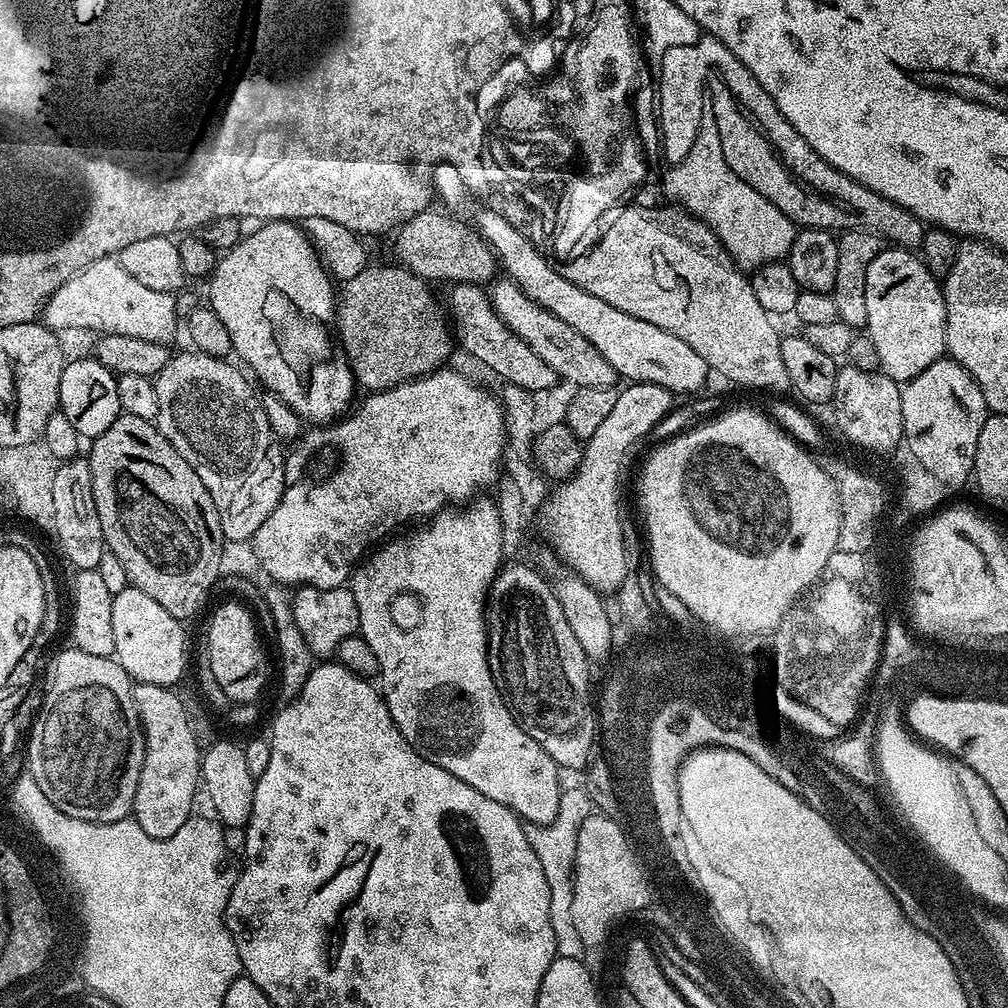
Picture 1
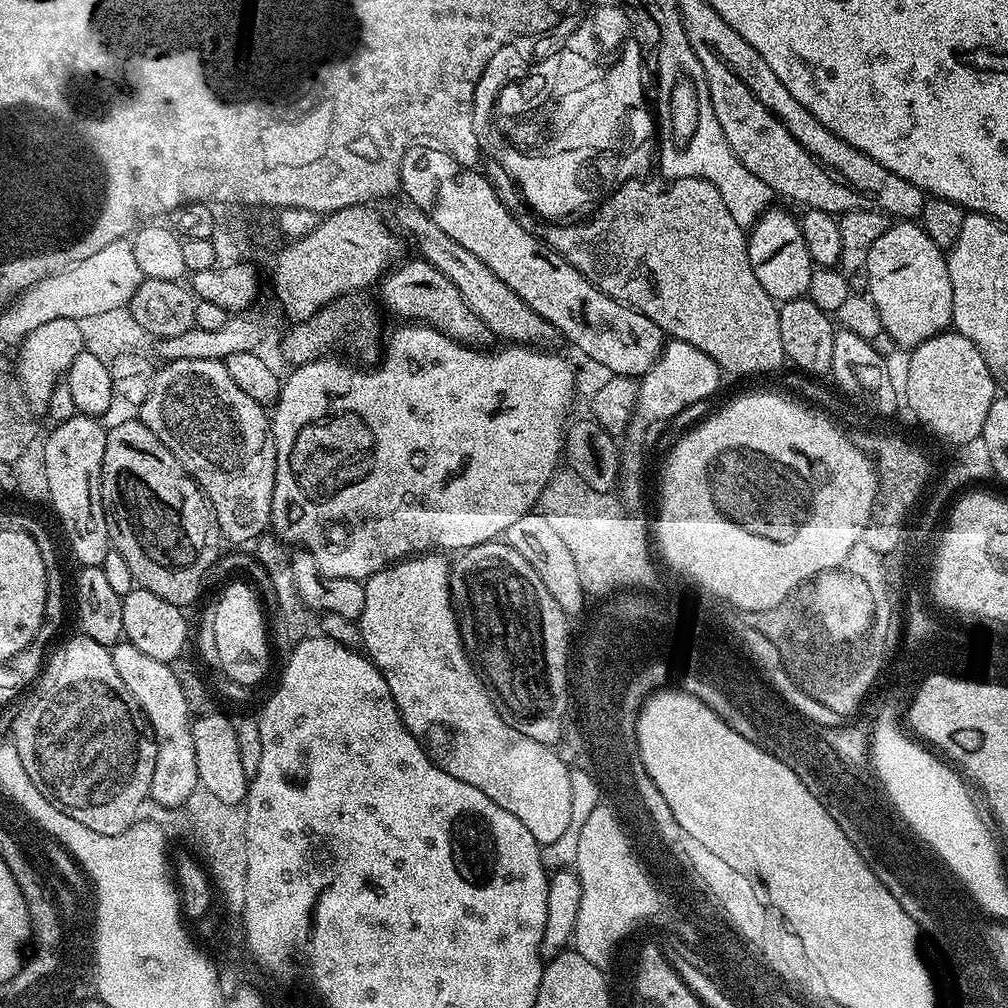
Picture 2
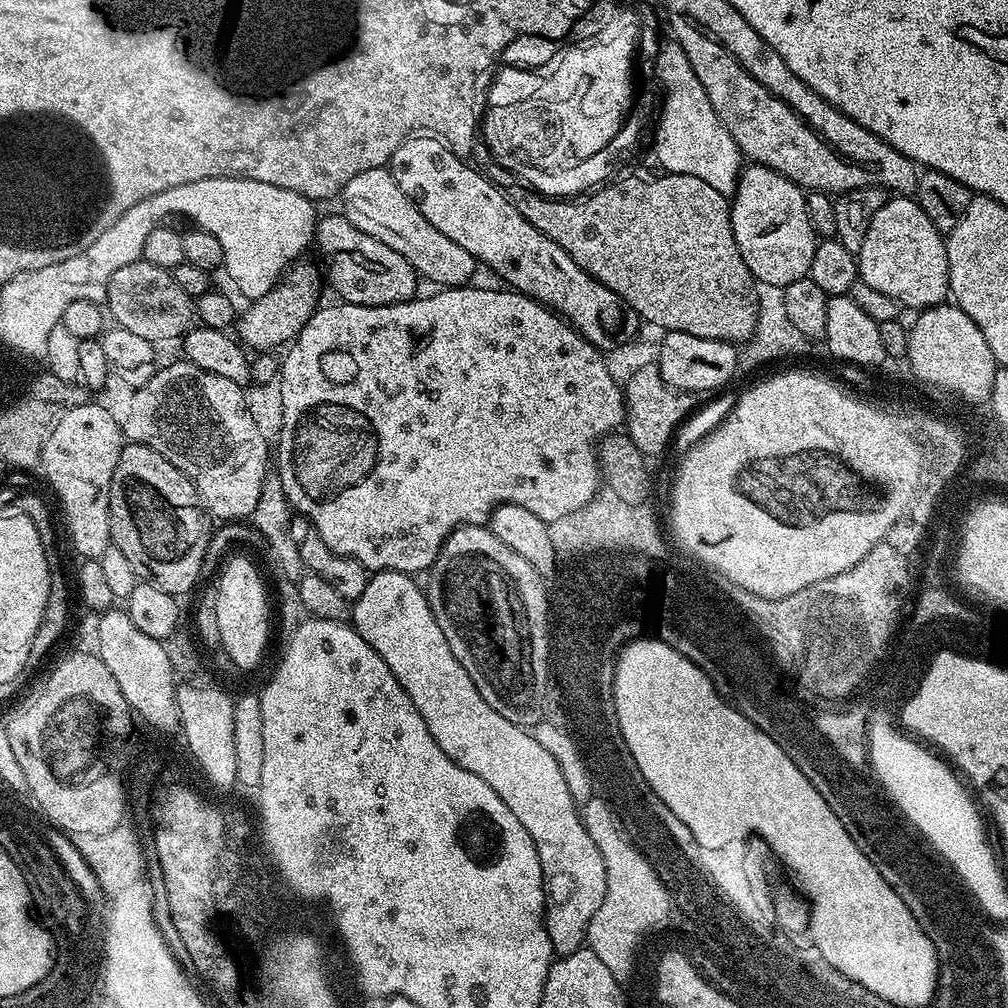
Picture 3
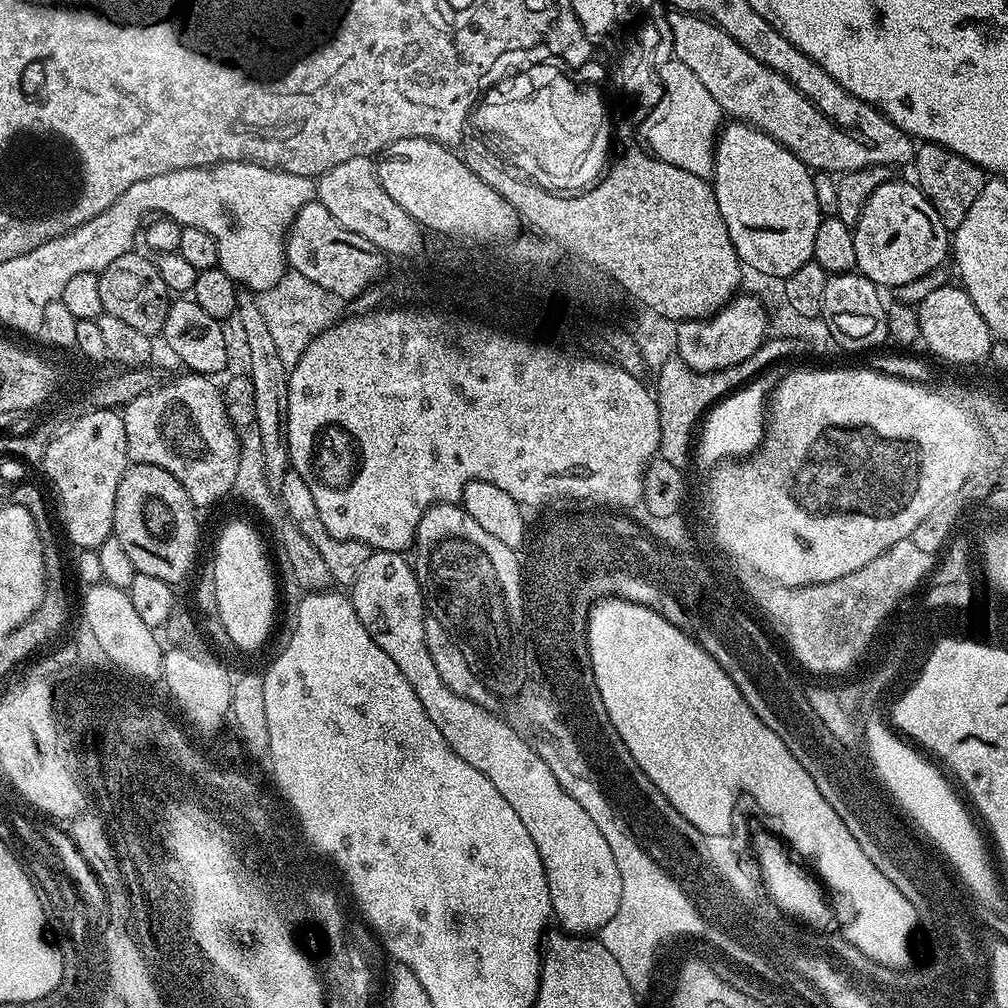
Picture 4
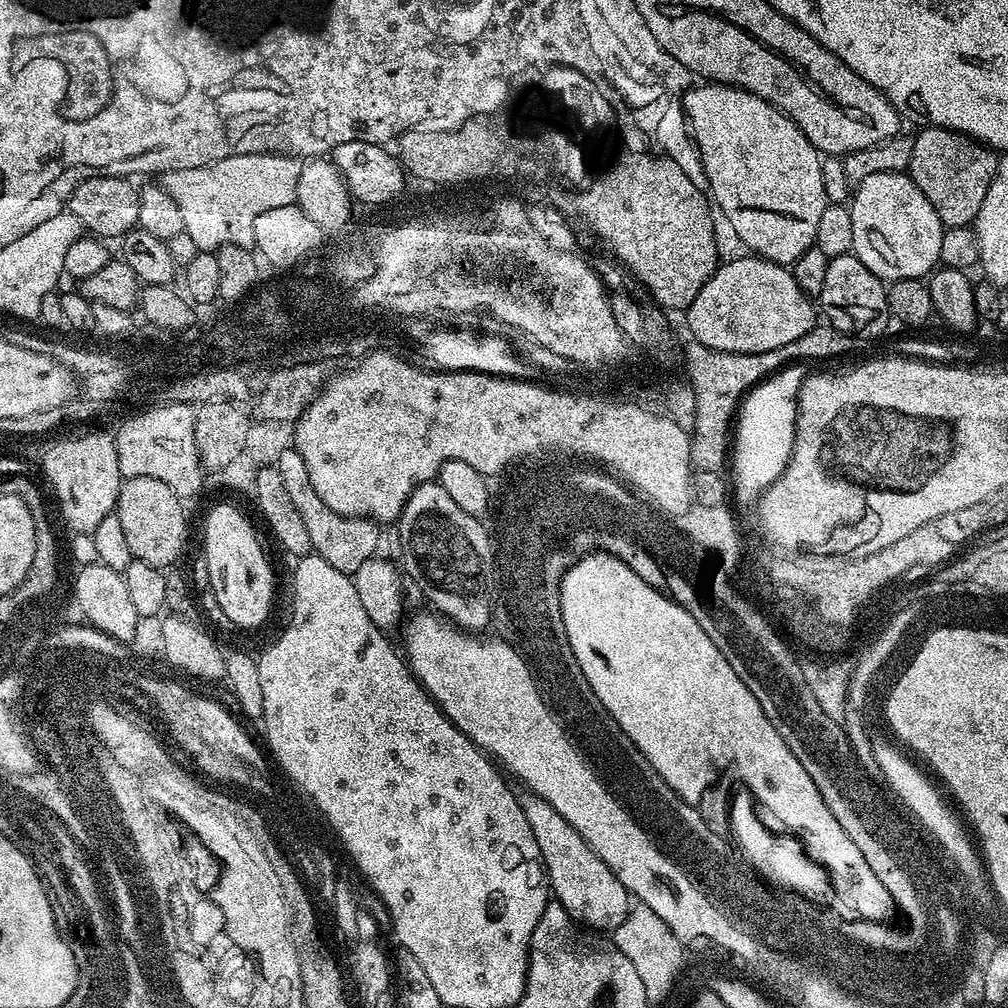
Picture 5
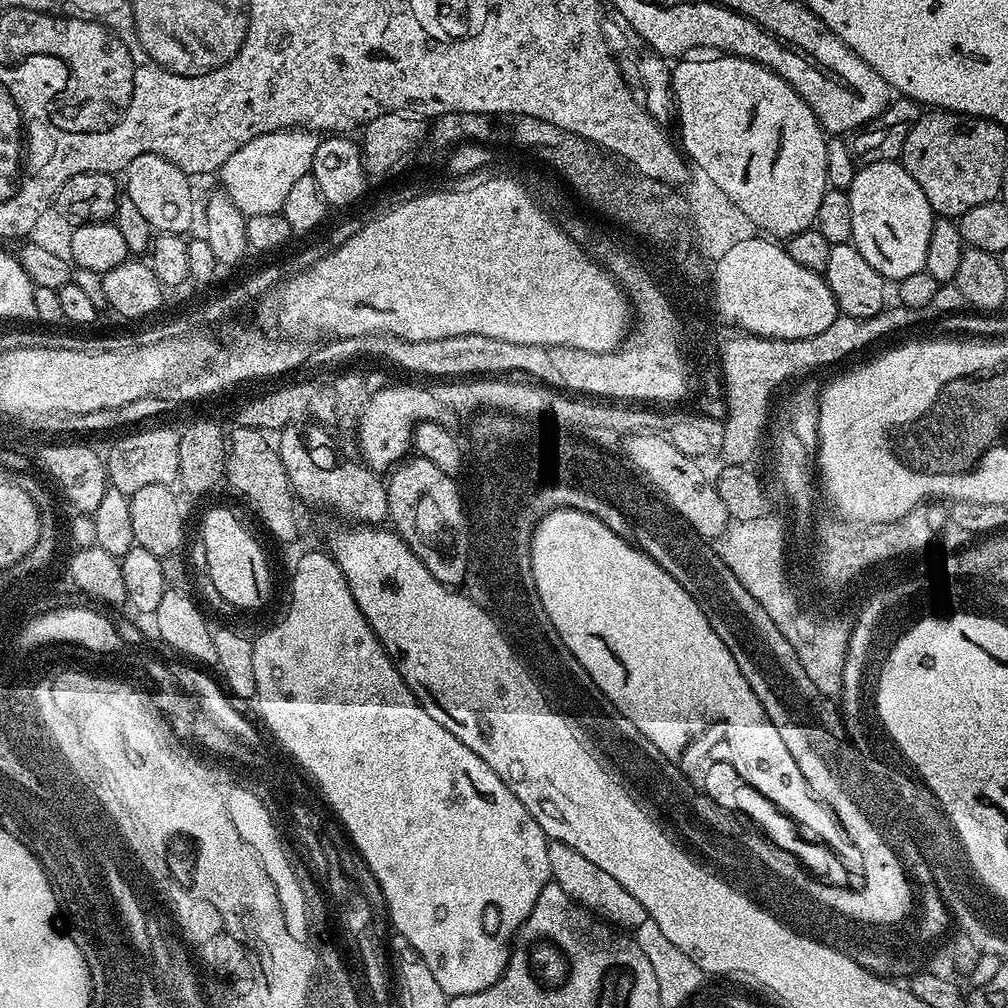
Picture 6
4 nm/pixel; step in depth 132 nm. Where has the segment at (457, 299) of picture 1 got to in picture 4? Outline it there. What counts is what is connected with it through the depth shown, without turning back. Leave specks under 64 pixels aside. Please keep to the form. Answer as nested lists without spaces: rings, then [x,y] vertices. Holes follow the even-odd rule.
[[[319,199],[311,200],[309,204],[302,206],[302,210],[298,210],[298,214],[292,220],[292,225],[286,233],[284,250],[286,264],[291,271],[310,278],[311,282],[322,286],[322,290],[328,292],[332,298],[341,296],[345,302],[353,301],[356,296],[380,280],[386,272],[384,270],[385,253],[381,252],[379,248],[375,248],[366,238],[362,238],[362,234],[354,234],[350,230],[346,230],[346,226],[337,222],[326,210],[326,206],[320,204]]]

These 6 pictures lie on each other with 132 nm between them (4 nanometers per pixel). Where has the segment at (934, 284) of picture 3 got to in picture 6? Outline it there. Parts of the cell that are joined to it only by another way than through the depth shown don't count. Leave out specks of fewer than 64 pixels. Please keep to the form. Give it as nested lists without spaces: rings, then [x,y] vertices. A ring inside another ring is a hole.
[[[895,160],[865,164],[853,175],[852,184],[846,191],[850,198],[850,218],[854,222],[851,243],[856,245],[858,254],[862,254],[862,258],[866,258],[866,262],[870,262],[870,266],[874,266],[874,270],[878,270],[878,274],[888,282],[899,282],[902,278],[910,278],[910,274],[925,271],[934,213],[922,186],[903,165]]]

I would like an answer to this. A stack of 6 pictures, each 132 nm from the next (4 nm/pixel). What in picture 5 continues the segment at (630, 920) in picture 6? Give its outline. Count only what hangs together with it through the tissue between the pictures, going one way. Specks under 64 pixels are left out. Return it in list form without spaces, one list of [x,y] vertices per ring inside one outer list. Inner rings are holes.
[[[524,794],[519,797],[522,810],[526,814],[526,822],[530,822],[530,830],[534,830],[534,842],[538,842],[540,860],[544,864],[546,879],[550,885],[551,895],[555,903],[561,904],[577,924],[589,930],[616,929],[630,911],[630,894],[618,882],[618,878],[598,858],[591,846],[540,796]]]

